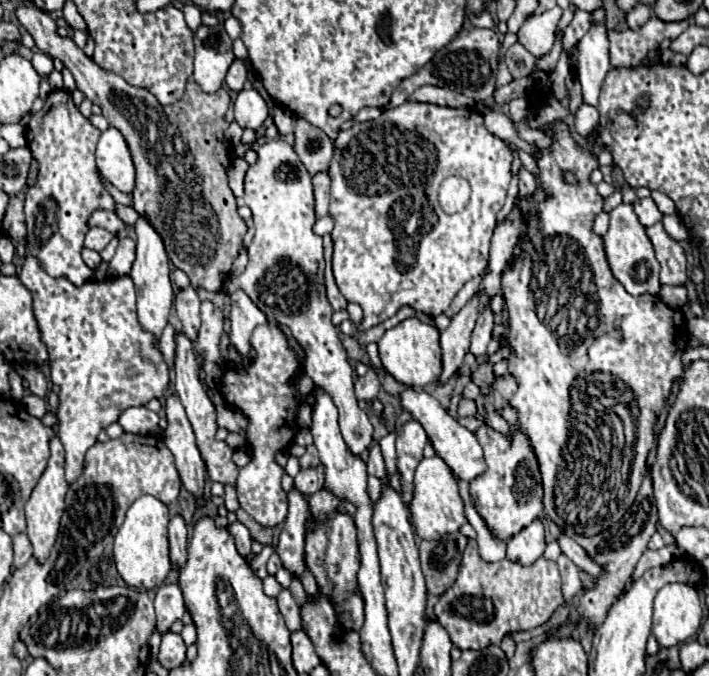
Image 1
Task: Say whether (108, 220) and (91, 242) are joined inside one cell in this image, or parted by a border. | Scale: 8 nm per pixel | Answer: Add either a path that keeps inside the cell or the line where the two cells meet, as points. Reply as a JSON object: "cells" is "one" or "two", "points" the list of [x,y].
{"cells":"two","points":[[89,228],[99,227],[102,229],[107,229],[108,231],[115,233],[117,236]]}

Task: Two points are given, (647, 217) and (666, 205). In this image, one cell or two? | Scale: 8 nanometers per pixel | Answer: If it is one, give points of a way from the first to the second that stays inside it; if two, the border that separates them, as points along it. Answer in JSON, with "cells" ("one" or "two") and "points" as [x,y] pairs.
{"cells":"two","points":[[651,196],[652,199],[654,199],[654,201],[656,202],[658,209],[664,215]]}

